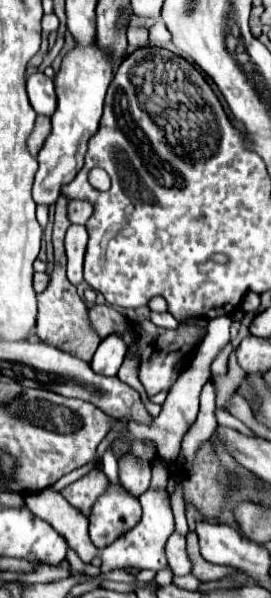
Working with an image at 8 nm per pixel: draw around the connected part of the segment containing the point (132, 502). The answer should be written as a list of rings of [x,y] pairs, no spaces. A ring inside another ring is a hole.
[[[110,483],[110,489],[98,497],[90,515],[90,537],[96,547],[106,547],[130,531],[142,515],[138,497],[124,487]]]

